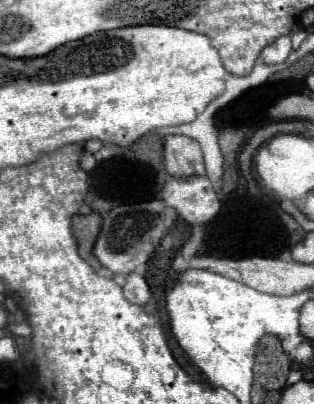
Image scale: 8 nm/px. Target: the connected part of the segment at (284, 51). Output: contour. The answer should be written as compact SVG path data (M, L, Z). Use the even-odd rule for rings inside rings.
M283 35L263 49L261 59L269 65L275 65L275 63L283 63L289 53L291 53L291 39L289 39L289 35Z

